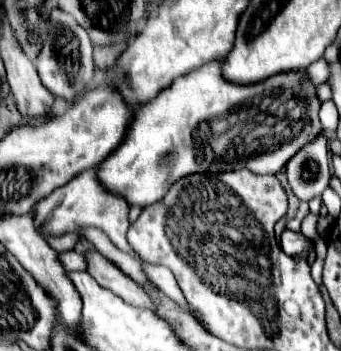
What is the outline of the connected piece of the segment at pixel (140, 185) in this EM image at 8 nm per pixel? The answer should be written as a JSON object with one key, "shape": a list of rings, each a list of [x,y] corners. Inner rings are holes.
{"shape":[[[221,61],[205,63],[201,69],[175,79],[175,83],[163,89],[155,99],[151,99],[151,103],[137,109],[125,141],[97,167],[97,177],[109,191],[127,199],[129,205],[147,207],[163,199],[177,179],[193,173],[251,169],[255,175],[275,175],[295,155],[295,151],[299,151],[299,147],[305,147],[315,139],[315,135],[319,135],[319,131],[323,131],[319,107],[321,99],[317,97],[315,85],[305,69],[285,71],[251,85],[233,85],[223,79]],[[297,105],[303,105],[301,117],[289,119],[289,107],[293,111]]]}

